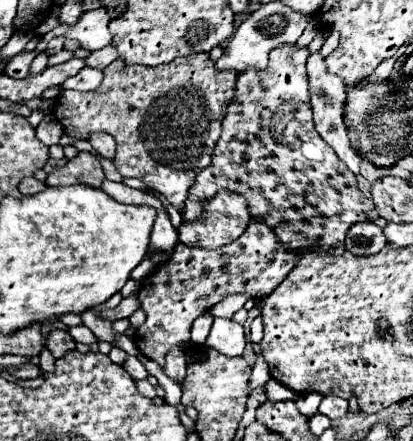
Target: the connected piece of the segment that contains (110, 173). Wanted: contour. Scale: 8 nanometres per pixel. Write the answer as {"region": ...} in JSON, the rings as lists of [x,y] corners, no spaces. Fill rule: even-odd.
{"region":[[[99,155],[97,157],[102,165],[105,177],[107,179],[114,181],[114,182],[119,182],[119,180],[122,180],[122,177],[119,175],[111,159],[107,159]]]}

